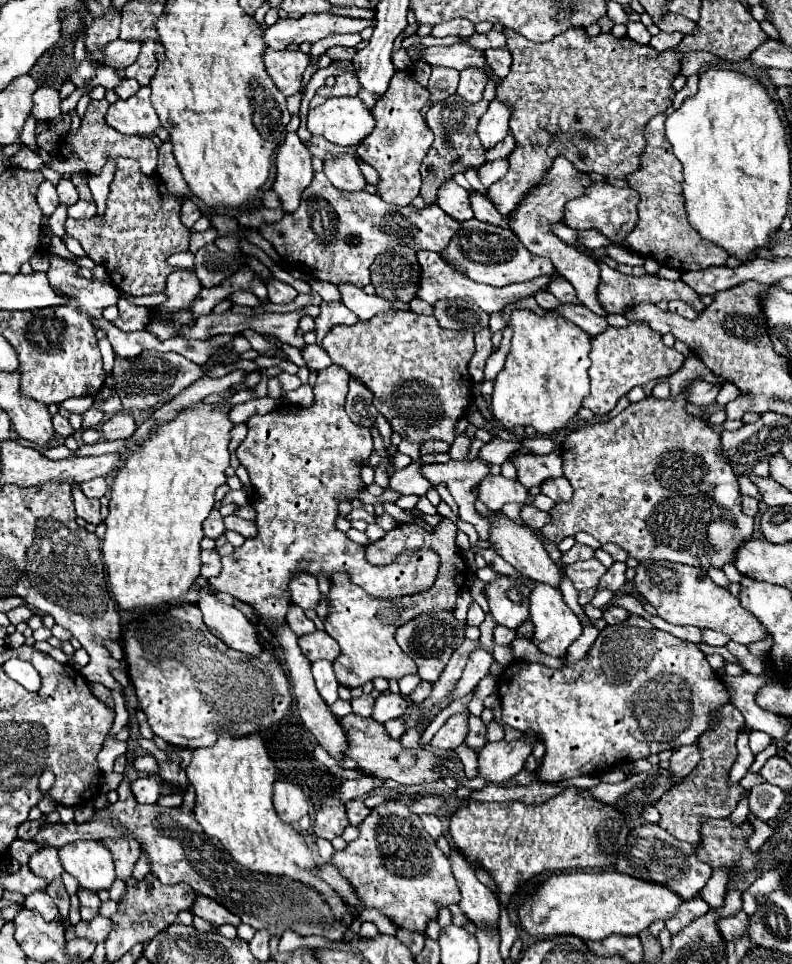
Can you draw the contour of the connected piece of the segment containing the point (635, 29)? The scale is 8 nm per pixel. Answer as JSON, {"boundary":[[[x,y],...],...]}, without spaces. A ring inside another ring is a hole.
{"boundary":[[[628,22],[628,38],[634,38],[634,42],[638,42],[638,44],[650,44],[652,36],[644,24]]]}

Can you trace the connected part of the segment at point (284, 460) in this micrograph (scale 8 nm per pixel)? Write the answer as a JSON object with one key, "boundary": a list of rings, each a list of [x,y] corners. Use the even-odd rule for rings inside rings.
{"boundary":[[[328,366],[320,370],[318,380],[314,384],[314,402],[310,406],[300,408],[300,406],[288,404],[264,416],[258,416],[258,414],[250,416],[250,420],[246,422],[248,436],[236,450],[236,456],[240,464],[248,470],[250,482],[256,490],[252,506],[258,512],[258,518],[256,518],[258,536],[248,538],[230,556],[224,556],[220,574],[210,578],[208,582],[212,584],[210,586],[214,590],[232,594],[236,600],[242,600],[244,604],[252,606],[254,612],[268,626],[268,630],[280,624],[286,616],[286,610],[290,604],[288,582],[290,582],[290,576],[296,572],[310,572],[314,576],[324,572],[330,578],[334,572],[342,570],[350,574],[350,580],[354,584],[358,584],[364,590],[372,590],[372,596],[382,600],[426,592],[434,586],[438,576],[440,558],[430,548],[420,548],[420,550],[412,550],[410,554],[400,554],[394,562],[386,566],[372,566],[364,558],[364,546],[350,542],[346,534],[336,530],[334,526],[338,518],[336,494],[346,494],[352,498],[356,496],[356,492],[366,488],[364,482],[360,480],[360,468],[356,468],[352,460],[364,460],[372,454],[370,430],[354,426],[344,412],[348,380],[350,380],[350,374],[346,374],[346,370],[342,370],[340,366]]]}

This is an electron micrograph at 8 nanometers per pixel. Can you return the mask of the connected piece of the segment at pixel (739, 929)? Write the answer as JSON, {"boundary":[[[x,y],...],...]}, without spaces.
{"boundary":[[[740,910],[740,912],[734,914],[734,916],[718,918],[716,926],[718,926],[722,938],[730,940],[730,938],[738,938],[738,936],[742,936],[742,932],[746,932],[746,922],[748,922],[748,914]]]}

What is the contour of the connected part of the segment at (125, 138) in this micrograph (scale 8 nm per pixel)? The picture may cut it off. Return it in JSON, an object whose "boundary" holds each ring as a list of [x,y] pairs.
{"boundary":[[[92,100],[86,116],[80,124],[80,130],[76,134],[68,134],[60,140],[60,148],[56,152],[52,152],[52,162],[48,164],[50,168],[54,168],[60,174],[72,174],[72,172],[82,172],[82,174],[100,174],[102,166],[106,164],[108,158],[114,156],[124,156],[124,158],[132,158],[138,160],[140,168],[144,174],[154,174],[156,172],[156,158],[158,158],[158,148],[148,140],[148,138],[138,138],[138,136],[128,136],[128,134],[120,134],[114,132],[110,126],[106,126],[104,114],[108,110],[108,102],[106,100]]]}

